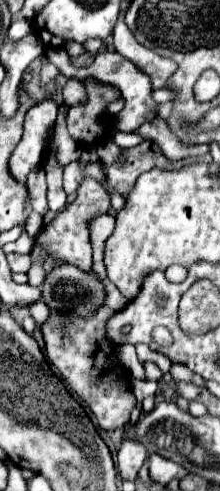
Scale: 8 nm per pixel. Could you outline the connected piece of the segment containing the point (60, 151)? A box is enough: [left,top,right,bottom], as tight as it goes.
[55,105,79,167]

